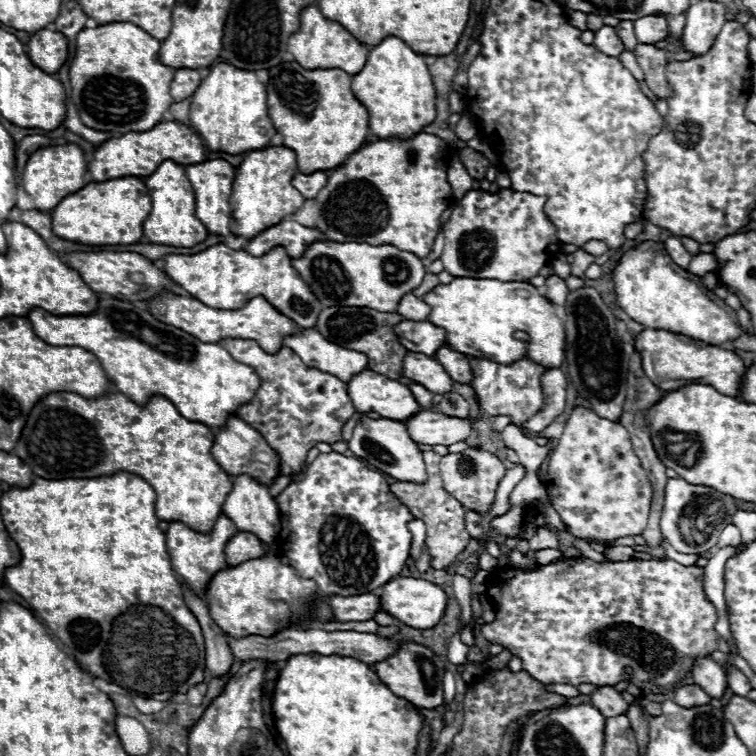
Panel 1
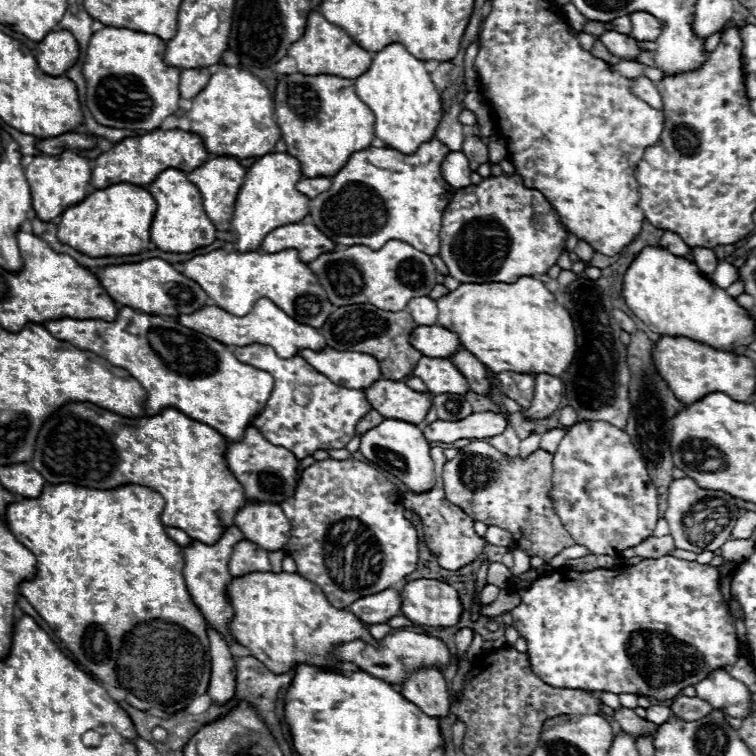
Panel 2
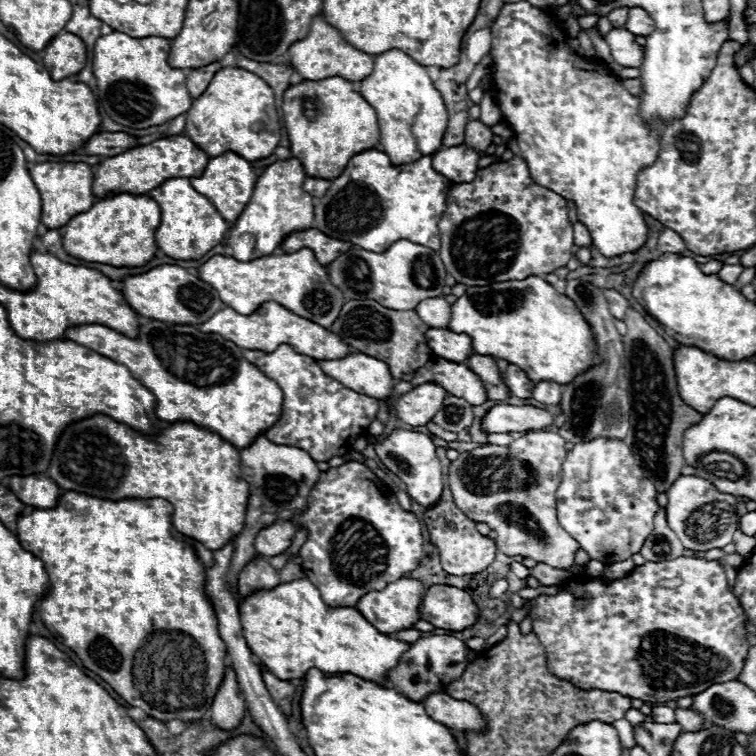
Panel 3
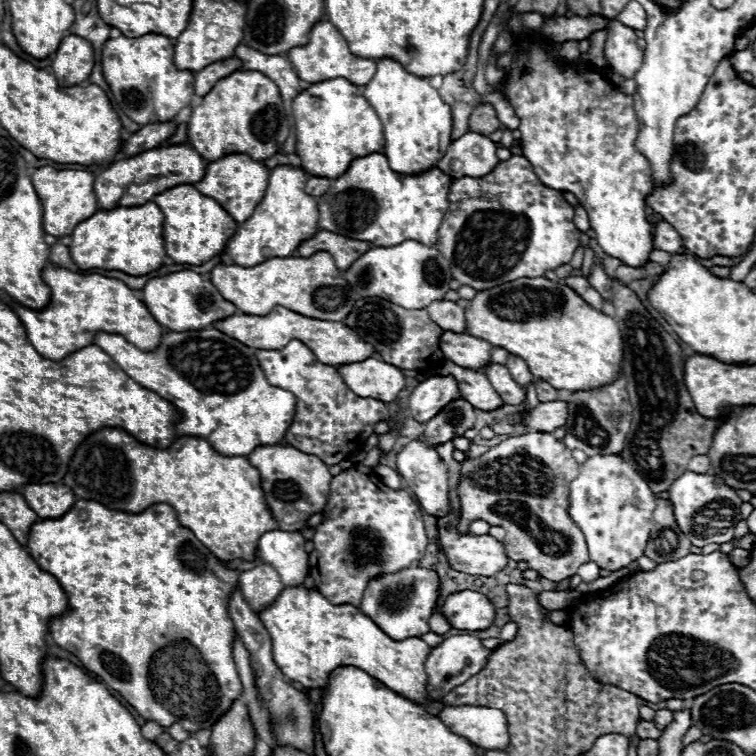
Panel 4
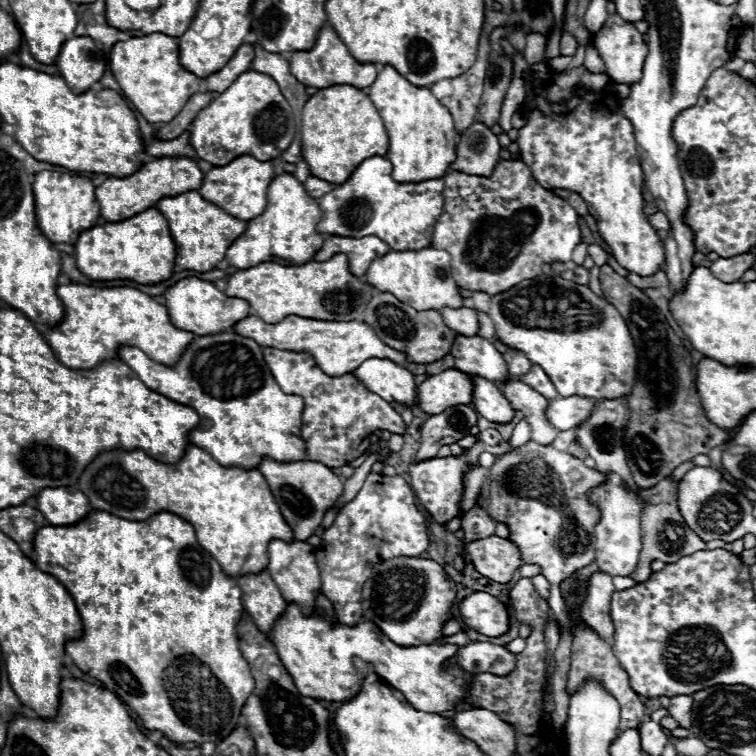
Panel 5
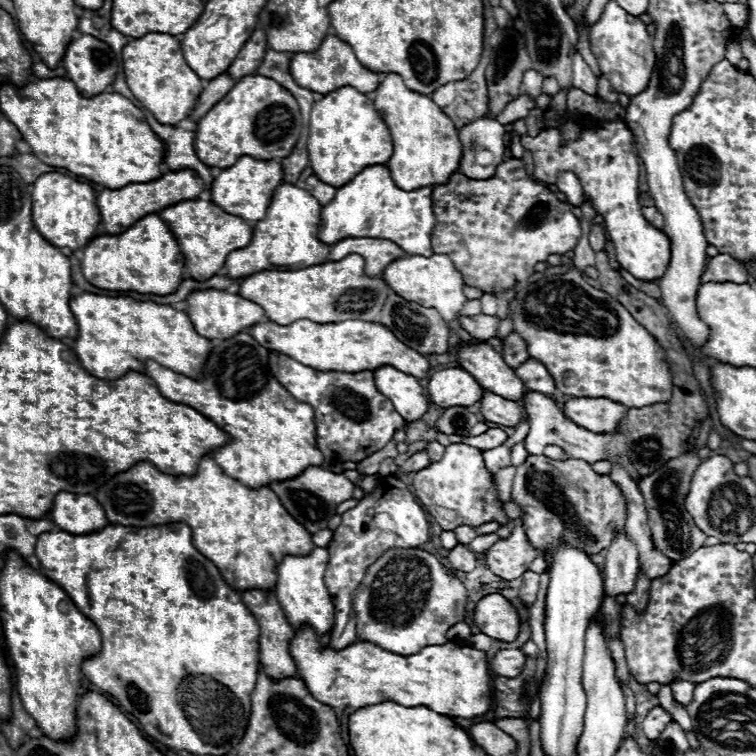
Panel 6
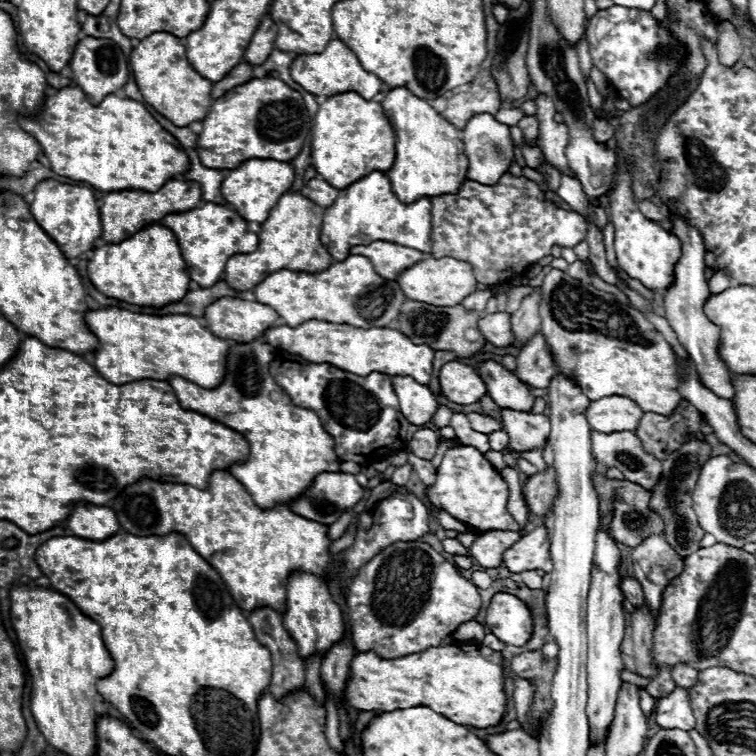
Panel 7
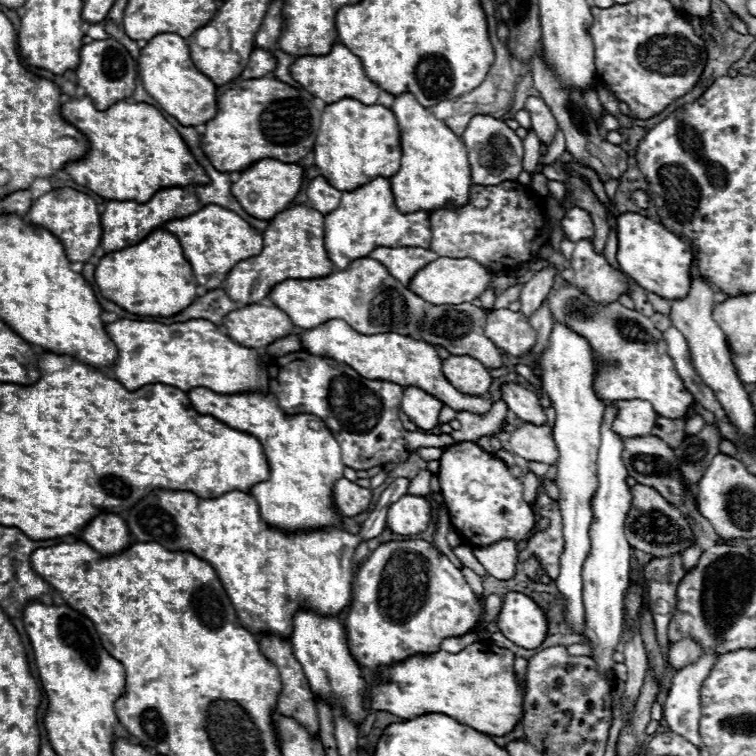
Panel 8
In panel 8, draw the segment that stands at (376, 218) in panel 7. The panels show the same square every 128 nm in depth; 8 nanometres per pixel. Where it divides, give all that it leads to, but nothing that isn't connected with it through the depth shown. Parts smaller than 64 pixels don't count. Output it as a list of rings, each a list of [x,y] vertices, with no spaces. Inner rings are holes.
[[[374,178],[368,184],[352,192],[344,192],[340,206],[324,216],[324,246],[326,246],[330,260],[334,262],[338,270],[346,270],[350,262],[358,258],[366,258],[372,250],[376,250],[376,246],[424,246],[428,248],[430,246],[430,214],[424,210],[410,212],[410,214],[398,212],[390,182],[386,178]]]

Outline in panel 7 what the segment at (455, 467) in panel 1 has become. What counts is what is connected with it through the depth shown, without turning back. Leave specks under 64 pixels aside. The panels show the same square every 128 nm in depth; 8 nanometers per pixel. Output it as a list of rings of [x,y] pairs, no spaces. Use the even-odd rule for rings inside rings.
[[[548,468],[544,474],[536,474],[530,476],[526,486],[524,486],[524,494],[526,494],[526,504],[528,508],[540,516],[546,518],[552,510],[554,504],[554,496],[556,496],[556,484],[554,484],[554,468]],[[600,472],[594,474],[592,478],[594,482],[594,488],[598,492],[598,498],[600,498],[600,512],[606,512],[614,506],[614,520],[612,520],[612,536],[626,544],[626,546],[638,546],[648,534],[660,534],[664,536],[664,520],[660,518],[660,514],[656,514],[652,508],[650,508],[650,498],[652,498],[652,492],[638,486],[638,484],[632,484],[628,480],[608,480],[604,478]]]

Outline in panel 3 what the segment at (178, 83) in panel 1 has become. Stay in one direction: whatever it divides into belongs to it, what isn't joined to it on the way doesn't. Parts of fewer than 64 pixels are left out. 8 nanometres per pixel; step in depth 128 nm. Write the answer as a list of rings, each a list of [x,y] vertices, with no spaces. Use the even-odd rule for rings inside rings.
[[[214,62],[204,68],[190,70],[190,74],[186,78],[186,88],[192,98],[198,98],[200,94],[204,94],[204,90],[208,88],[208,82],[212,82],[212,74],[216,74],[216,70],[220,70],[220,66],[222,66],[220,62]]]

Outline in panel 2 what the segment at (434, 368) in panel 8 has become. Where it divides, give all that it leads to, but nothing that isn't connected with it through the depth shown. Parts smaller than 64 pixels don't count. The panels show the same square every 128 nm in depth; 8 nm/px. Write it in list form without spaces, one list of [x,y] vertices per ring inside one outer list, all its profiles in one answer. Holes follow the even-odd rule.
[[[260,298],[246,316],[234,316],[218,306],[206,306],[200,312],[194,312],[190,316],[182,314],[178,320],[180,324],[196,332],[202,332],[218,342],[224,342],[226,346],[248,346],[252,342],[260,342],[262,346],[272,346],[276,354],[280,354],[280,358],[292,358],[292,354],[298,354],[298,350],[304,350],[304,346],[308,346],[308,350],[326,348],[326,338],[316,328],[296,322],[268,298]]]

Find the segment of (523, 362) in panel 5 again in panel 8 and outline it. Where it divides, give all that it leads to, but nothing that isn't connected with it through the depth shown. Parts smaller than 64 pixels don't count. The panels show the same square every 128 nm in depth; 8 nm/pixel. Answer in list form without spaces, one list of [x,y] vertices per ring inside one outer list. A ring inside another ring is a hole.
[[[548,264],[546,268],[542,268],[540,272],[536,272],[524,286],[522,286],[522,292],[520,292],[520,302],[522,302],[522,308],[520,312],[524,316],[530,316],[548,296],[548,292],[552,290],[554,286],[554,278],[558,274],[558,268],[554,264]]]

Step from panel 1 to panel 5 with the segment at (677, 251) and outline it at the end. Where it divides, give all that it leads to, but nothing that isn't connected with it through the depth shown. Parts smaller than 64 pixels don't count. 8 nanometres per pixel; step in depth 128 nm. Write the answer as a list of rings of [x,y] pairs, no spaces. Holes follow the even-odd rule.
[[[654,212],[654,214],[648,216],[648,222],[654,226],[654,230],[658,232],[658,236],[664,240],[666,234],[668,234],[668,230],[670,230],[670,222],[668,222],[666,214],[662,214],[662,212]]]

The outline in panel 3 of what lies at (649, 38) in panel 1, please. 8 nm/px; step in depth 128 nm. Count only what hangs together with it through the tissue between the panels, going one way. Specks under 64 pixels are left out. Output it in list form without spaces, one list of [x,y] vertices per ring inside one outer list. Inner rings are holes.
[[[630,8],[628,22],[624,26],[626,26],[626,30],[630,30],[636,36],[648,36],[654,30],[654,20],[648,16],[646,10],[642,10],[642,8]]]

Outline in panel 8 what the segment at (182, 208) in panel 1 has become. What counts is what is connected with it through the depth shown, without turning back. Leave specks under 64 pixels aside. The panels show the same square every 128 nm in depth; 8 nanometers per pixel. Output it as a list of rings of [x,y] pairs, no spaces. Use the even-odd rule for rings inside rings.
[[[208,204],[196,214],[180,220],[170,220],[164,230],[174,234],[184,250],[186,260],[192,264],[194,278],[206,290],[216,290],[226,280],[228,272],[242,260],[258,256],[262,252],[262,236],[238,214],[216,204]]]

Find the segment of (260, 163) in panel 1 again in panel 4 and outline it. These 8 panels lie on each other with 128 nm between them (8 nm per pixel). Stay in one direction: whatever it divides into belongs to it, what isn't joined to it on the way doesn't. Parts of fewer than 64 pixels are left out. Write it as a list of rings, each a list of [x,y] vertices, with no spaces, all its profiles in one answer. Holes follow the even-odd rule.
[[[276,166],[270,170],[268,188],[254,214],[242,222],[236,234],[228,240],[226,252],[238,266],[256,266],[268,258],[294,256],[304,238],[312,238],[318,228],[318,202],[304,192],[308,174],[292,166]]]

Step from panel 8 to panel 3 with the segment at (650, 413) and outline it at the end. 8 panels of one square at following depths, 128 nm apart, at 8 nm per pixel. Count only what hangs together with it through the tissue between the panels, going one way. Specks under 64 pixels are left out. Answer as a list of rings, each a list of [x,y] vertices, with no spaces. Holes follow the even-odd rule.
[[[494,406],[482,420],[482,430],[486,434],[508,434],[508,432],[528,432],[544,430],[554,422],[554,414],[546,408],[536,406]]]

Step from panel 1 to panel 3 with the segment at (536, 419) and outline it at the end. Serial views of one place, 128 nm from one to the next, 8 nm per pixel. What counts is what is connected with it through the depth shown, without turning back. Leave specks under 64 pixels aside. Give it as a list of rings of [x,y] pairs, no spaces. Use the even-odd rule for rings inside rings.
[[[540,382],[534,386],[534,392],[532,392],[532,398],[538,400],[540,404],[548,406],[548,404],[558,404],[560,398],[562,398],[562,390],[558,384],[554,382]]]

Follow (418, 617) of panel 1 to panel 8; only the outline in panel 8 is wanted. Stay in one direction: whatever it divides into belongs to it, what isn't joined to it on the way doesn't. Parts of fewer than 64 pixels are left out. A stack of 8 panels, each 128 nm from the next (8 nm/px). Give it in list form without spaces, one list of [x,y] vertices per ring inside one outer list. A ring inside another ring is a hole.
[[[504,594],[502,610],[498,616],[500,632],[522,648],[538,648],[548,636],[548,620],[542,608],[526,594]]]

